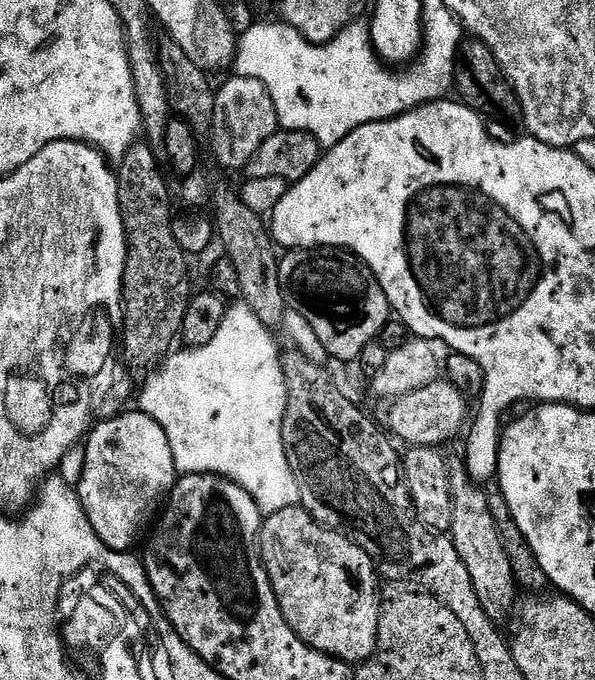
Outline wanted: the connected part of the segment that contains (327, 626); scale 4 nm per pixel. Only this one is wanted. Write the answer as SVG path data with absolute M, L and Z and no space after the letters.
M304 507L277 508L263 521L259 536L261 556L272 579L282 614L293 631L316 651L345 662L363 662L376 651L381 593L378 584L376 586L373 557L344 535L343 531L324 528Z

